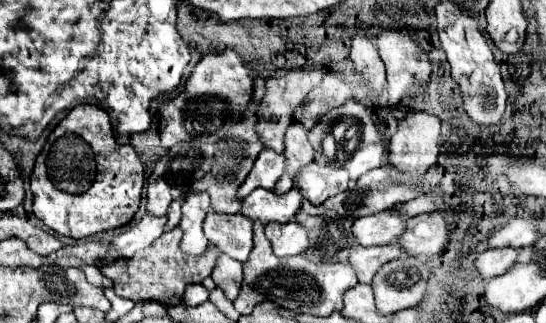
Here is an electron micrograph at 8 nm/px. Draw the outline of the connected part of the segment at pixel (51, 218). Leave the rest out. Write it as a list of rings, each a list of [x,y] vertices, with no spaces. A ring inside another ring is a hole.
[[[95,105],[75,107],[49,135],[43,151],[39,153],[33,175],[33,215],[59,235],[83,239],[107,229],[127,225],[139,209],[143,189],[143,165],[131,145],[119,145],[113,137],[109,115]]]

